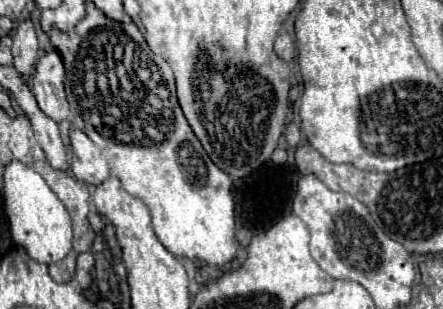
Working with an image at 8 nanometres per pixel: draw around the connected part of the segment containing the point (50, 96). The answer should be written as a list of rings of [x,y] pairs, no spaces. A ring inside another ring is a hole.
[[[48,51],[36,63],[32,77],[32,93],[40,109],[54,121],[68,117],[68,101],[64,93],[64,63],[56,51]]]

